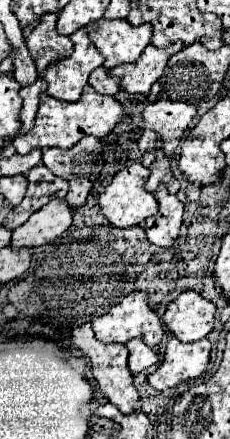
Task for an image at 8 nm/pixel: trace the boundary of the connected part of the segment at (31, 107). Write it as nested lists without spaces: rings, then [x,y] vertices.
[[[37,80],[29,88],[21,88],[19,92],[23,98],[23,108],[21,108],[21,132],[17,132],[17,136],[27,134],[29,128],[33,128],[35,114],[39,108],[39,96],[41,96],[41,92],[45,92],[45,82]]]

